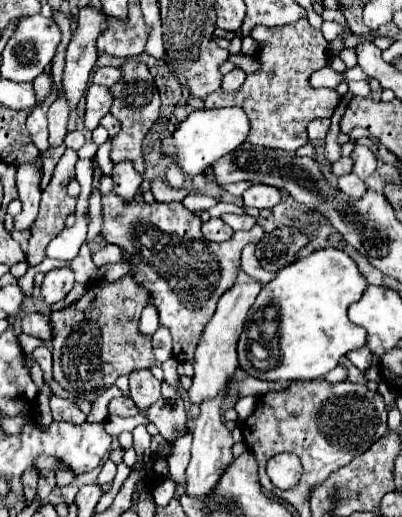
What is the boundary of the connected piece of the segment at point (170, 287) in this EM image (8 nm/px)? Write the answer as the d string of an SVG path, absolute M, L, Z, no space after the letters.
M114 193L102 197L102 237L106 243L122 247L124 257L132 261L132 273L142 283L158 307L160 325L168 327L174 339L174 359L194 361L194 349L202 335L204 325L216 311L222 291L234 283L240 267L240 251L246 243L256 243L264 231L254 225L250 231L236 231L230 241L208 243L200 233L200 217L186 209L182 203L144 203L136 197L124 203Z

